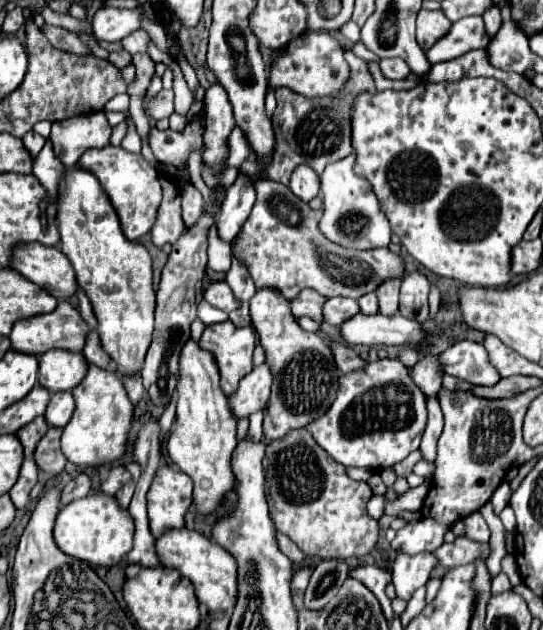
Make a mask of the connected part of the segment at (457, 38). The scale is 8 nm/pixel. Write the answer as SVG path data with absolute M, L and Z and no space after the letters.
M472 16L472 18L464 18L464 20L454 22L448 36L438 40L426 52L426 56L428 56L428 60L432 64L446 62L446 60L460 58L470 50L486 48L488 42L490 42L490 36L488 36L486 28L484 28L482 16Z

